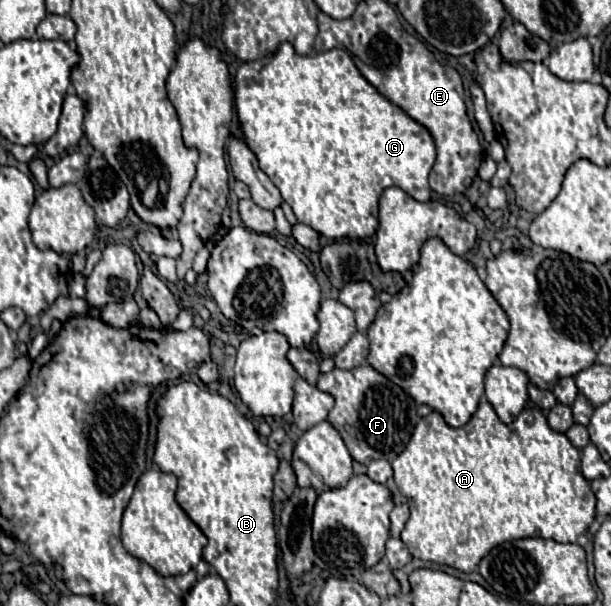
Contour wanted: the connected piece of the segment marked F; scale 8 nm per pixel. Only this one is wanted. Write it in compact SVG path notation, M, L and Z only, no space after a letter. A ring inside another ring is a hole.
M362 364L354 370L334 368L328 374L320 374L316 386L334 396L336 404L328 414L328 422L342 436L350 456L362 464L368 464L376 458L392 462L406 448L416 422L420 420L416 414L416 402L368 364Z

